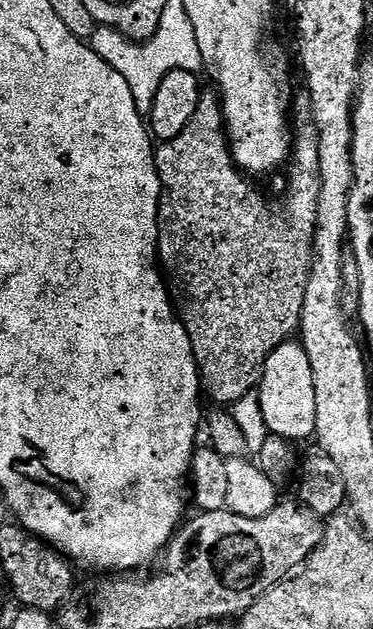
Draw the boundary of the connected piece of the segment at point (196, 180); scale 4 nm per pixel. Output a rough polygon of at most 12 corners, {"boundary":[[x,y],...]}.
{"boundary":[[215,91],[155,149],[158,264],[203,395],[297,335],[320,163],[307,95],[280,204]]}

